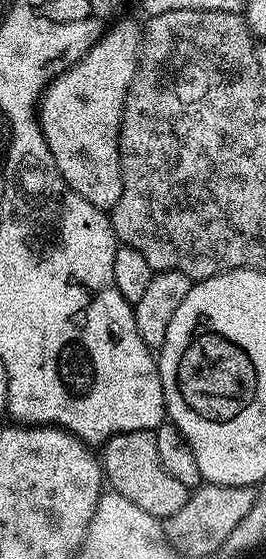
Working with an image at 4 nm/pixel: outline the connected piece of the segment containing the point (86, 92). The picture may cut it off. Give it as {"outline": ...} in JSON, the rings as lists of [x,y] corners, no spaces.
{"outline":[[[114,20],[71,68],[45,86],[41,95],[41,130],[63,179],[87,203],[106,211],[111,211],[123,195],[119,131],[125,96],[141,55],[142,32],[140,24]]]}

